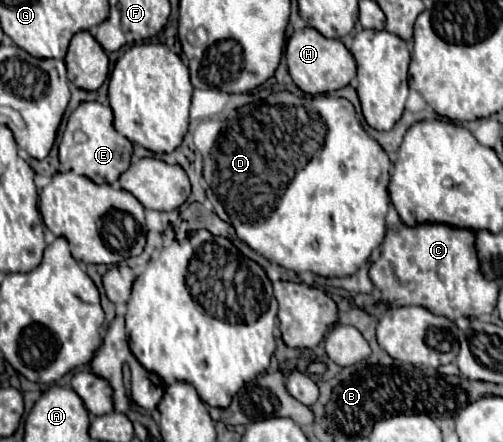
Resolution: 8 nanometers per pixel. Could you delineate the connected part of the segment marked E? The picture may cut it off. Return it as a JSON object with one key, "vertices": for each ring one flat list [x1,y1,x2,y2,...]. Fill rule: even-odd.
{"vertices":[[87,101,81,103,69,117,65,133,63,133,63,141,59,145,59,161,63,165,63,169,73,171,77,175,85,175,95,183,109,183,109,185,117,185,119,175,129,167,131,163,131,153,133,153,133,145,127,137,123,137,121,133,115,131,113,127,113,111,109,105,97,103,97,101],[75,131,83,131,87,135,85,143,77,143,73,139]]}

